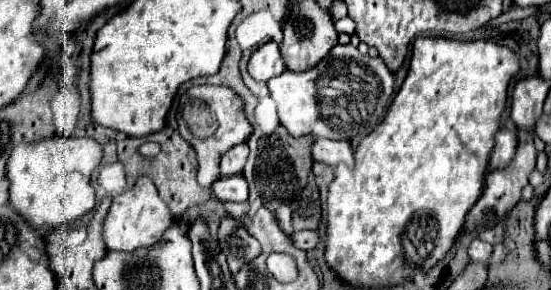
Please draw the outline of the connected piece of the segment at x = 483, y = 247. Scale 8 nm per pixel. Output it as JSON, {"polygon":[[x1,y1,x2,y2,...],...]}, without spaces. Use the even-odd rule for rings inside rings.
{"polygon":[[475,238,469,244,469,258,471,258,471,262,489,262,491,250,493,250,493,246,489,242,485,242,481,238]]}

